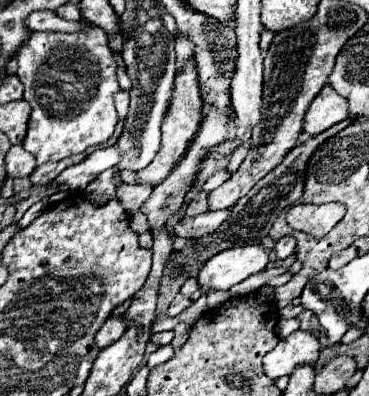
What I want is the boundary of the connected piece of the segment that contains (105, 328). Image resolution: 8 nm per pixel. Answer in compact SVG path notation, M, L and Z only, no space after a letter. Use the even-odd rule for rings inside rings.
M110 316L110 318L102 324L102 328L96 332L94 344L96 344L98 348L106 348L106 346L114 344L114 342L124 334L124 330L126 330L124 318L122 318L122 316Z

